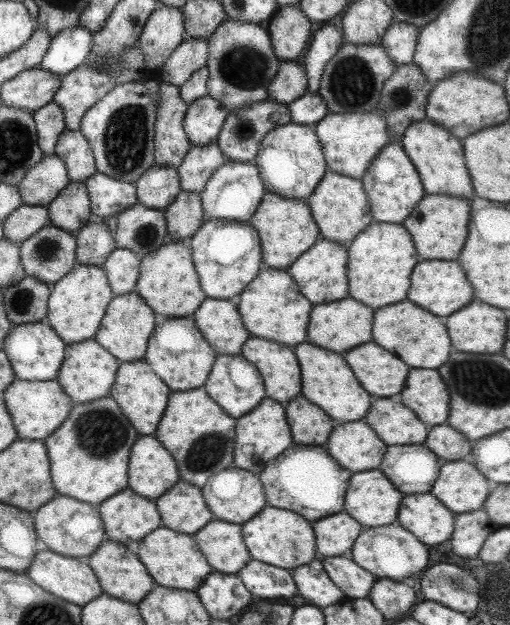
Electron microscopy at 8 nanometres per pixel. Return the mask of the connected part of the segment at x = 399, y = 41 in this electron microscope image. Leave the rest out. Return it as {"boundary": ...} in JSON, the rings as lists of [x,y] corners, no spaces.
{"boundary":[[[405,22],[389,25],[382,35],[380,46],[387,52],[395,67],[412,63],[419,29]]]}

